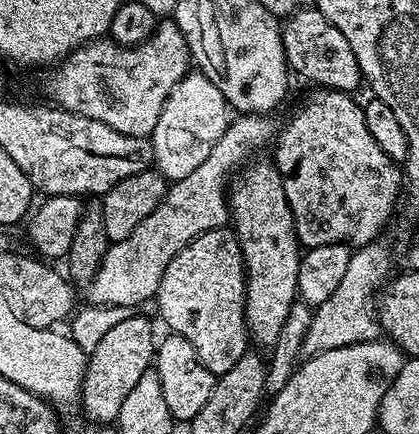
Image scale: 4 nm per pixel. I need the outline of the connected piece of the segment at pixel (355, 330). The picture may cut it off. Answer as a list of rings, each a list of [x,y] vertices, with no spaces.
[[[376,241],[360,246],[352,254],[349,269],[345,269],[345,277],[341,277],[341,282],[337,284],[337,290],[331,294],[329,301],[314,308],[309,321],[309,333],[305,333],[303,342],[304,356],[310,357],[329,349],[354,343],[368,343],[371,339],[380,338],[381,328],[373,293],[378,292],[392,274],[391,259],[381,244],[382,242]]]

